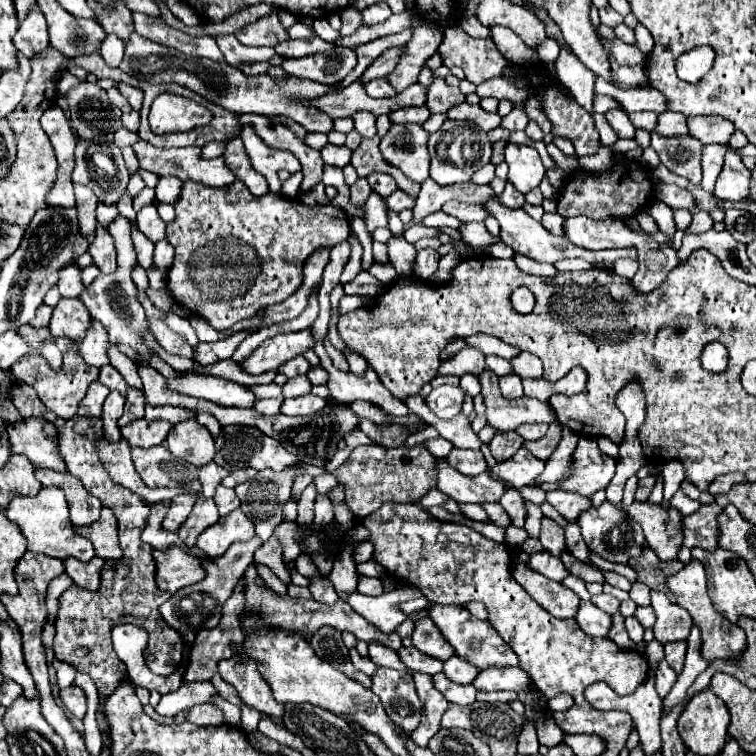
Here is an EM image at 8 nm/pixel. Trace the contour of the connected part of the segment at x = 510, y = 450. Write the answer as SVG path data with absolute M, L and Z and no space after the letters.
M497 432L493 440L489 442L489 448L497 462L507 460L511 454L515 454L523 446L523 438L517 432Z

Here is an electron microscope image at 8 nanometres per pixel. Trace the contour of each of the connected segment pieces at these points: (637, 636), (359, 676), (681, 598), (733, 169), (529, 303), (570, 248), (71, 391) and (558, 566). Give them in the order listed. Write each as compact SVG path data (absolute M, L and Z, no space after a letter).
M629 616L629 618L625 620L625 626L627 626L627 632L629 632L629 636L631 636L631 640L633 640L635 644L643 640L643 626L641 626L641 622L639 622L635 616Z
M321 626L313 636L311 636L311 646L317 652L317 656L325 662L329 662L333 668L341 670L345 676L353 678L355 682L363 684L365 688L371 688L372 680L367 674L359 672L349 657L349 650L345 648L343 640L341 640L341 632L333 626Z
M691 560L689 564L683 566L683 570L679 570L673 576L667 576L667 588L675 594L677 604L681 608L685 608L691 618L695 620L695 624L701 630L701 656L705 660L713 660L713 658L731 658L731 656L739 656L745 650L745 632L737 626L731 624L725 616L721 616L709 596L707 596L707 578L705 578L705 570L701 566L701 562Z
M727 152L725 166L717 178L715 184L715 196L719 200L745 200L749 196L749 184L751 184L751 172L743 166L739 154Z
M522 286L513 291L511 302L513 302L513 308L515 308L517 312L529 314L535 306L535 297L533 292Z
M493 198L489 199L484 206L489 214L497 218L499 224L501 224L501 240L503 240L505 244L509 244L517 254L529 256L531 260L555 264L557 260L563 260L563 258L585 258L585 260L589 260L591 264L595 264L595 262L601 262L601 260L607 258L607 254L603 254L603 252L581 250L579 246L573 246L567 238L553 236L551 232L547 232L547 230L543 228L541 222L535 222L525 210L511 210L511 208L505 208L503 204L499 204L499 202Z
M21 326L17 330L21 334L21 338L25 338L25 344L29 346L29 354L25 354L25 358L19 358L13 366L11 366L11 372L15 376L15 380L19 382L25 382L27 386L31 386L37 396L41 398L41 402L45 404L47 410L55 412L57 416L61 418L73 418L77 414L77 406L79 402L85 398L87 394L87 388L91 382L97 380L99 376L99 368L95 366L89 366L79 354L77 354L77 346L79 346L79 340L73 340L71 348L63 352L63 366L59 370L53 370L49 366L49 362L45 362L45 358L41 358L41 342L55 342L57 338L49 332L49 328L33 328L33 326Z
M541 550L541 552L537 552L537 554L531 554L531 556L529 556L529 566L531 566L533 570L541 572L543 576L547 576L547 578L551 578L551 580L557 580L557 582L561 582L563 578L569 576L569 570L565 570L561 558L553 556L553 554L547 552L547 550Z

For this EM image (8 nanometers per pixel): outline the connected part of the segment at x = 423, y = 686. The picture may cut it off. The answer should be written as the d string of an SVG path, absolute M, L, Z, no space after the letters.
M413 674L415 680L415 688L417 688L417 696L423 704L423 716L421 716L421 726L417 730L413 730L409 736L417 746L427 746L427 742L433 738L433 734L441 728L441 716L447 710L447 702L443 698L443 694L439 694L433 686L431 676L427 674Z

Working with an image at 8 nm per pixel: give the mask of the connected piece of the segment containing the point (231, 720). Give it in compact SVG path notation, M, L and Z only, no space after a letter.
M213 698L213 702L211 702L213 706L217 706L221 712L223 712L223 718L225 718L225 722L227 724L233 724L233 726L237 726L237 724L241 724L241 712L239 712L239 708L237 706L233 706L233 704L229 704L227 700L223 700L223 698Z

